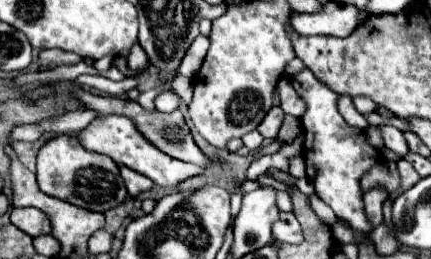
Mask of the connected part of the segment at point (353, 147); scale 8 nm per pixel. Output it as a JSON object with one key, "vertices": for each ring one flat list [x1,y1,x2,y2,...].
{"vertices":[[302,69,298,75,292,77,292,87,296,93,306,101,308,109,302,117,302,129,306,135,304,141,304,159,308,179,314,183,316,193,324,203,332,207,336,217,346,219,352,229,358,231,372,231,368,217,364,215,363,192,360,186,360,177,380,161,380,151,370,147,362,129,350,127,344,117,338,113,336,101,338,93,322,85,310,69]]}

